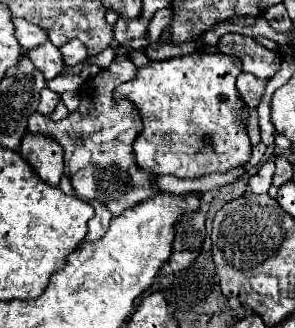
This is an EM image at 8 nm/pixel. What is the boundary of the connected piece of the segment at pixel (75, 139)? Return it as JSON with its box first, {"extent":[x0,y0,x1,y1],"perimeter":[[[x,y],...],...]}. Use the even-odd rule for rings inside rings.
{"extent":[29,55,161,215],"perimeter":[[[127,55],[117,57],[111,67],[101,69],[97,77],[91,77],[91,87],[81,91],[81,105],[75,113],[67,115],[61,121],[41,117],[33,113],[29,117],[29,133],[41,133],[55,139],[63,147],[65,175],[71,179],[75,195],[83,201],[97,199],[107,205],[113,215],[121,215],[125,209],[135,207],[137,203],[161,193],[153,185],[153,175],[139,169],[133,161],[133,139],[141,131],[141,117],[129,101],[113,101],[113,91],[117,85],[131,81],[137,73],[137,67],[129,61]],[[95,89],[95,95],[89,91]]]}

